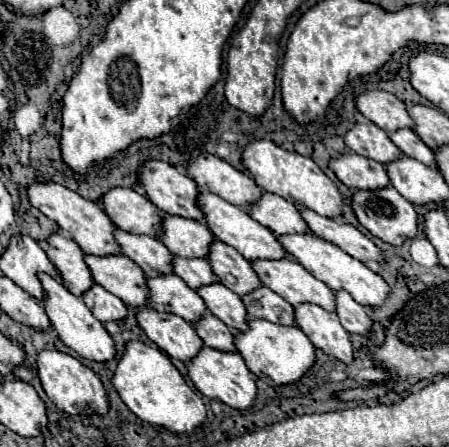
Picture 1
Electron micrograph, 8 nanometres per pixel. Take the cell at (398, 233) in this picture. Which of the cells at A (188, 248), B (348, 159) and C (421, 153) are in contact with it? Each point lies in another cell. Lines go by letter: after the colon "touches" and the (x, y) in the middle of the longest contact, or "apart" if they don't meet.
A: apart
B: touches (371, 189)
C: apart

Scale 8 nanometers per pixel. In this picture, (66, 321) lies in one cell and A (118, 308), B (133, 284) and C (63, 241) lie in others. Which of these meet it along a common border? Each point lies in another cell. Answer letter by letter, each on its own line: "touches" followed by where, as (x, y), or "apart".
A: touches (90, 311)
B: apart
C: touches (67, 288)

